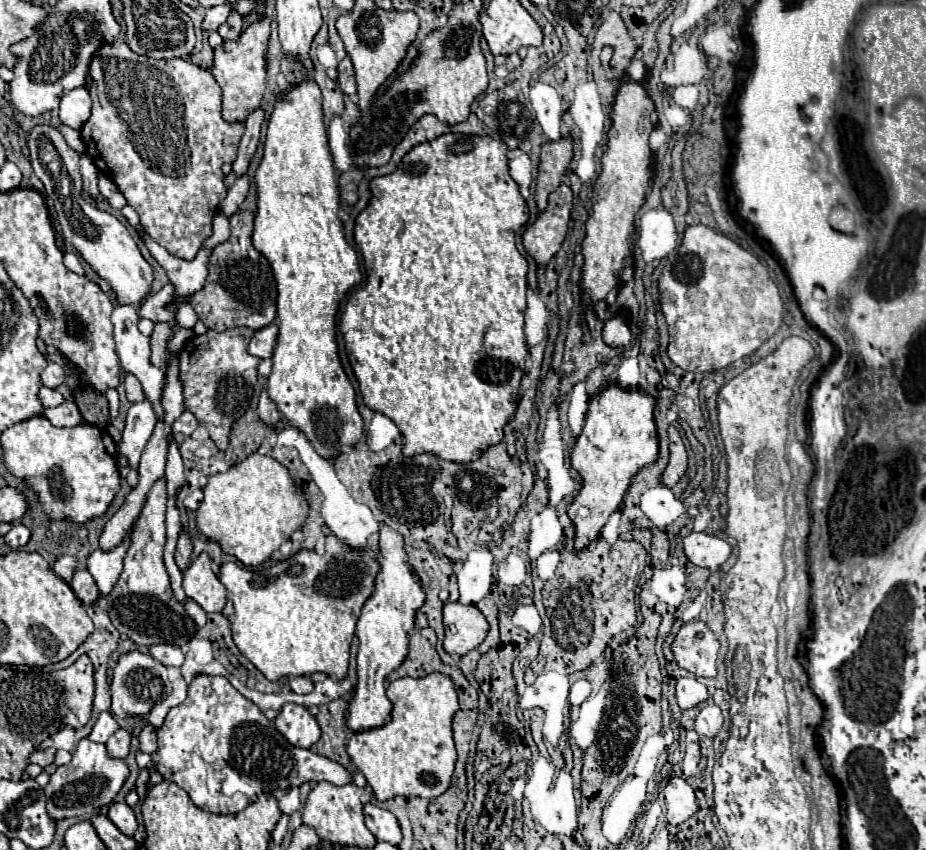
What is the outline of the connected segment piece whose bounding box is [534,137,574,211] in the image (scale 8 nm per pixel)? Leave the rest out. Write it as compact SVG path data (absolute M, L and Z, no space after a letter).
M560 139L560 141L548 141L542 145L540 165L538 165L538 179L536 179L536 205L540 211L546 209L548 195L558 189L564 175L568 173L570 161L572 161L572 139Z

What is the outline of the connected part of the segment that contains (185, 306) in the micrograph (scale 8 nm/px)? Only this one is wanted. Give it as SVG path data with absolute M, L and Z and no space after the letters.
M182 301L178 303L178 313L176 313L176 325L178 327L184 327L184 329L192 329L196 325L198 317L194 313L194 309L190 307L188 301Z

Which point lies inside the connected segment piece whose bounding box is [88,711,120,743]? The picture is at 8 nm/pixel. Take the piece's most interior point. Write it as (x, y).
(106, 725)

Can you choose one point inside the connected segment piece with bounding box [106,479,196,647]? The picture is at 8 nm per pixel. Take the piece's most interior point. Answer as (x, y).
(141, 606)

